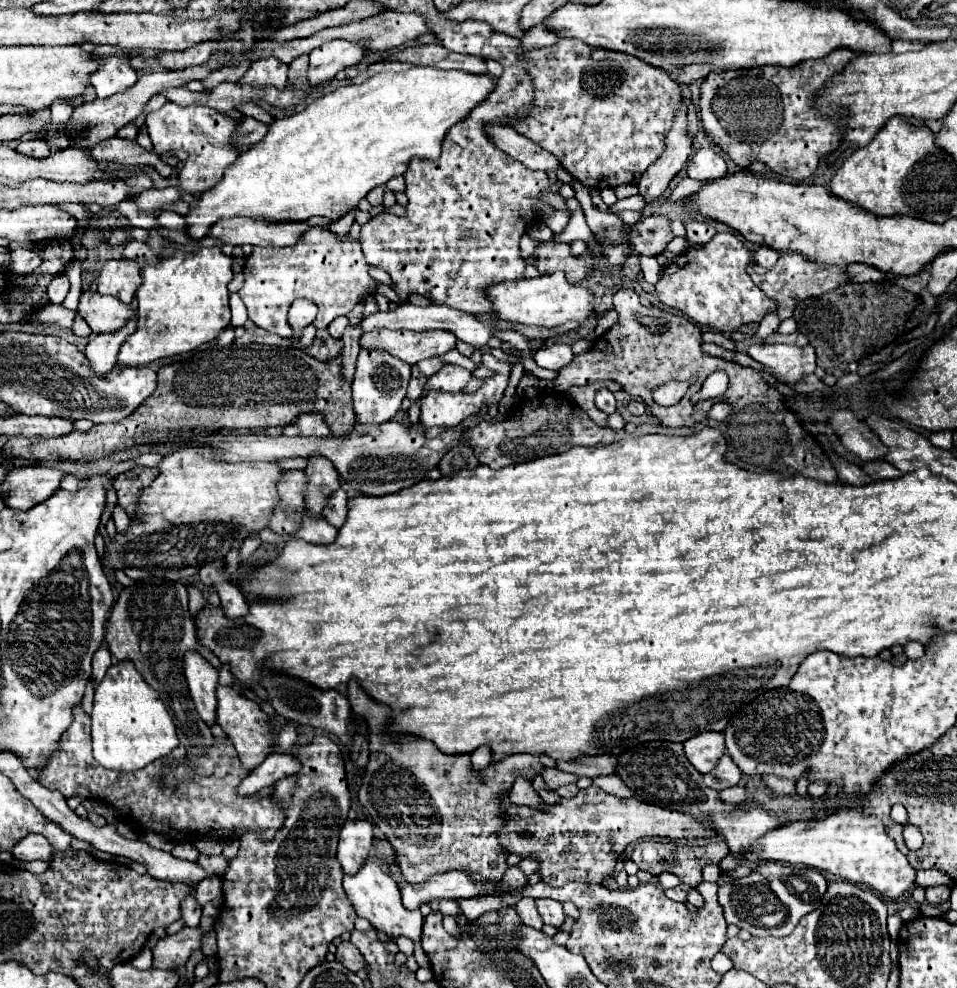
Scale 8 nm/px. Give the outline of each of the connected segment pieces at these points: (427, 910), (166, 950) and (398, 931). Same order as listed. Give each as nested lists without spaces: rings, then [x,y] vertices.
[[[440,899],[440,901],[432,901],[432,903],[424,903],[424,907],[420,907],[420,911],[422,911],[424,917],[430,915],[432,911],[438,911],[438,913],[444,913],[444,915],[452,915],[462,929],[468,925],[468,919],[462,913],[460,903],[456,899]]]
[[[202,917],[202,923],[198,927],[194,929],[184,927],[178,933],[160,939],[158,945],[152,949],[152,959],[154,959],[152,967],[168,971],[182,967],[188,961],[188,957],[202,947],[202,937],[206,931],[214,927],[214,923],[216,923],[214,917]]]
[[[366,859],[364,865],[354,875],[344,875],[344,891],[356,911],[358,917],[368,919],[376,929],[384,931],[388,937],[396,939],[398,935],[410,937],[412,941],[420,941],[422,933],[422,915],[420,911],[406,911],[400,901],[400,889],[396,881],[382,871],[382,867],[374,859]]]

